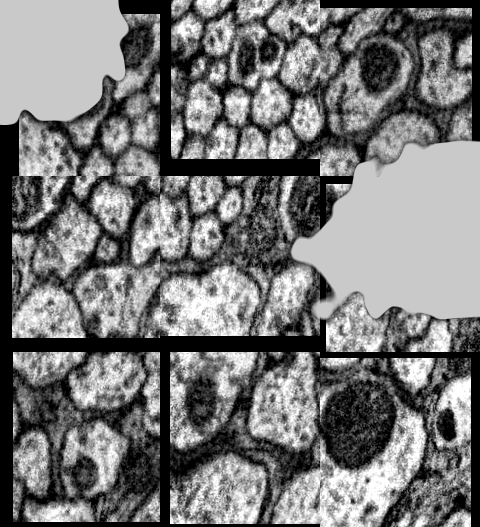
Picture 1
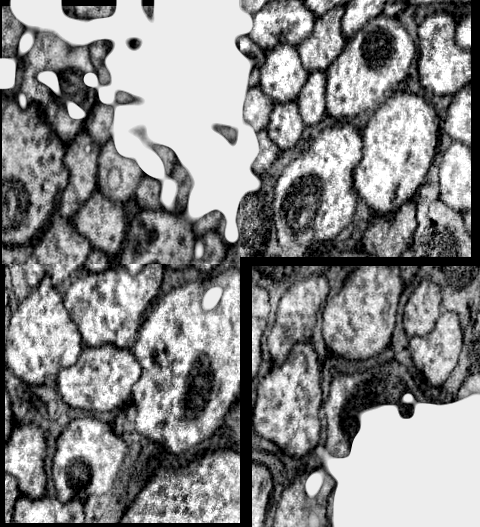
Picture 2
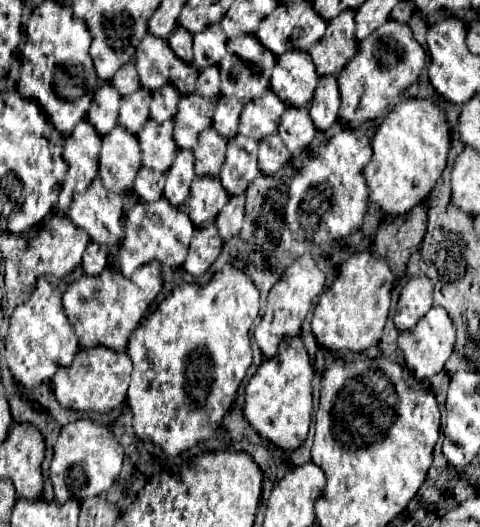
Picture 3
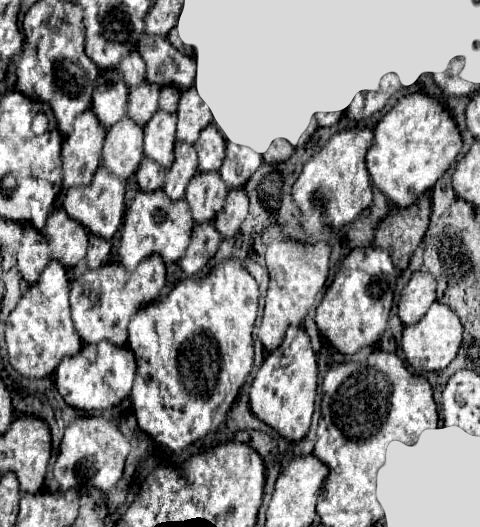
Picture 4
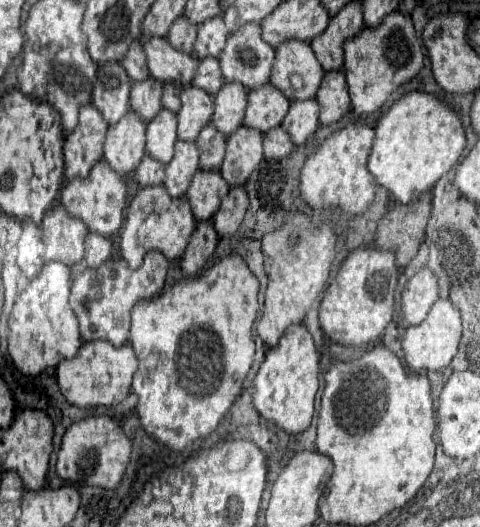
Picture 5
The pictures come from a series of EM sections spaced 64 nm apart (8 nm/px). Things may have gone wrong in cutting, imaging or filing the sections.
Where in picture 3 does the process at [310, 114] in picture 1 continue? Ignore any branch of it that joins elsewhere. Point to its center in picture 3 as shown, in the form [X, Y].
[297, 130]

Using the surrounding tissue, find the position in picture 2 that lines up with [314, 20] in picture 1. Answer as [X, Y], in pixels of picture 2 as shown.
[293, 30]

